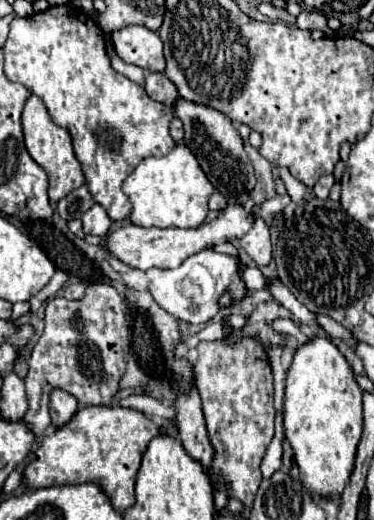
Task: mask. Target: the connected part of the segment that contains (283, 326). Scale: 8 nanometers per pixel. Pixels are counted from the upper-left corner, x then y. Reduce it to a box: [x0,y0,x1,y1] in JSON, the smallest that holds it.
[271,318,309,344]

